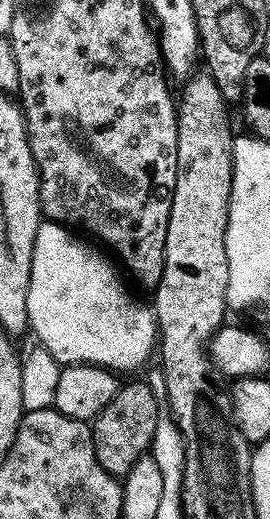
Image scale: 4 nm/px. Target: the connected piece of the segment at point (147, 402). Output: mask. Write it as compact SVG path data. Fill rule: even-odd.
M131 382L120 385L118 392L105 404L101 413L93 419L91 435L93 448L97 452L97 464L105 468L105 472L116 476L126 476L137 464L139 458L144 457L152 449L157 432L157 424L161 417L159 411L161 398L154 394L143 382Z

